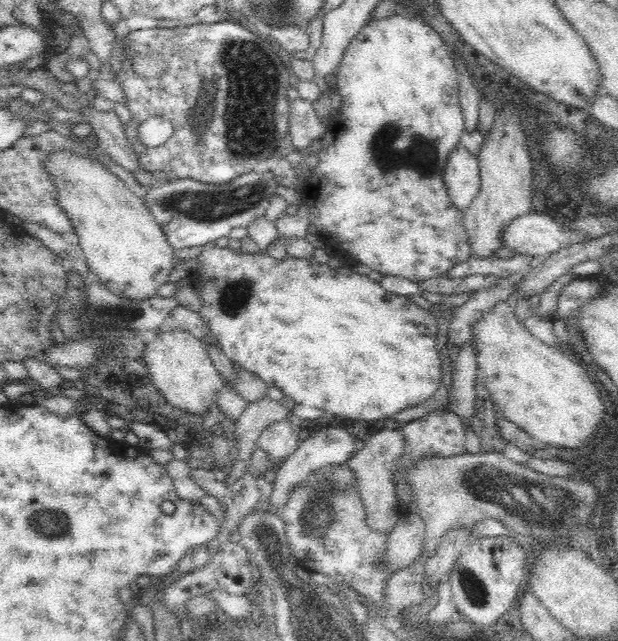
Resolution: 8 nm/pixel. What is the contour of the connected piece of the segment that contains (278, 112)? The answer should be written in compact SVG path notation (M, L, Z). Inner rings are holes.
M221 20L219 23L198 23L197 25L191 25L187 27L178 27L177 29L151 29L130 31L128 36L122 42L122 62L120 62L120 70L117 72L117 81L123 86L125 95L127 96L127 108L131 112L132 120L136 126L141 124L149 116L164 116L173 124L173 133L168 140L166 140L164 146L158 146L158 150L154 150L154 156L152 152L150 154L142 154L142 167L146 168L146 171L164 171L171 174L178 179L189 179L194 182L202 182L211 185L225 185L232 183L236 178L244 176L254 171L254 167L261 160L270 159L275 149L285 144L288 140L289 118L290 118L290 101L288 101L287 90L290 87L289 79L291 72L286 65L280 59L280 56L272 50L272 46L266 40L266 36L261 32L251 31L250 28L245 28L244 24ZM146 52L153 52L154 54L161 54L167 62L167 73L159 79L141 79L136 77L129 63L134 54L146 54Z

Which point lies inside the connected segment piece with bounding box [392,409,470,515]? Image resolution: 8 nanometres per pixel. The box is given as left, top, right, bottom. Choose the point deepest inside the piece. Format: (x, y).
(442, 434)

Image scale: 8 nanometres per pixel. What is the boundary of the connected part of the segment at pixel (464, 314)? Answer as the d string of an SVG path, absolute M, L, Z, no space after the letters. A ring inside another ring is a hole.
M501 278L499 283L488 290L475 291L464 305L454 310L449 327L449 342L459 347L473 338L474 325L487 313L490 313L495 305L501 301L507 301L516 291L517 282Z

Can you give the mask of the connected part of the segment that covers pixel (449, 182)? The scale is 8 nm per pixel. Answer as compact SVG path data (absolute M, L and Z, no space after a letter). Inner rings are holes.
M457 148L450 155L444 172L446 193L458 210L466 211L482 188L482 176L478 158L464 148Z

